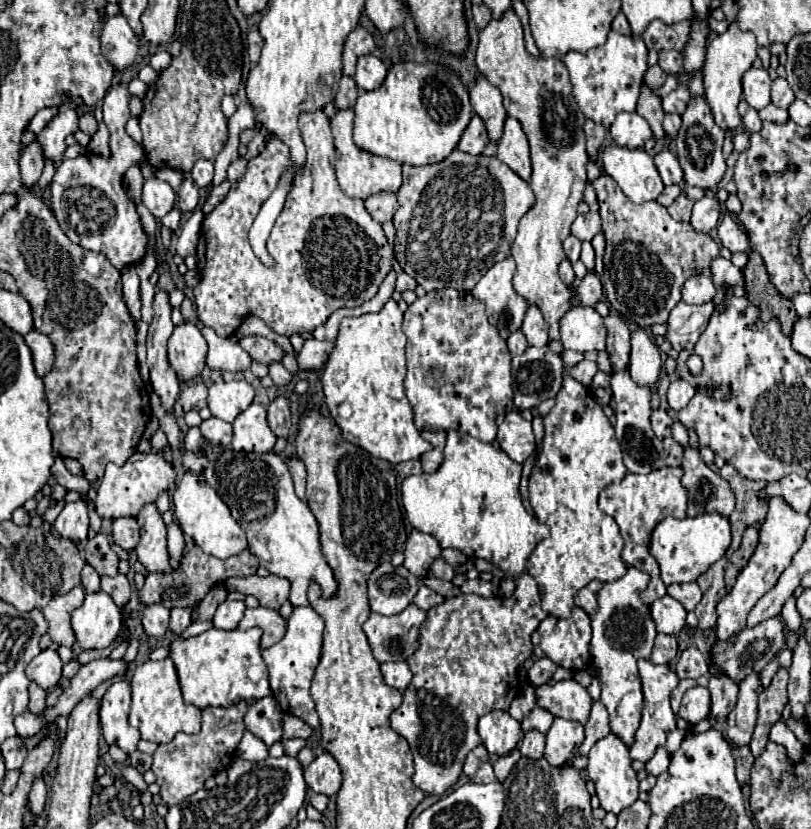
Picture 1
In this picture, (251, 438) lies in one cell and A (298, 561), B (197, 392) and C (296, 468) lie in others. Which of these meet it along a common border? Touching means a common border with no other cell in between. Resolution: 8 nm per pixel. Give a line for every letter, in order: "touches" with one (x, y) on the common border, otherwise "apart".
A: touches (249, 452)
B: apart
C: apart

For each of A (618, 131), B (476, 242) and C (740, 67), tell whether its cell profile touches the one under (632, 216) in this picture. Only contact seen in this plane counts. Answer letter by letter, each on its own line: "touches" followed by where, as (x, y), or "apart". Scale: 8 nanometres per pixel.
A: apart
B: apart
C: apart

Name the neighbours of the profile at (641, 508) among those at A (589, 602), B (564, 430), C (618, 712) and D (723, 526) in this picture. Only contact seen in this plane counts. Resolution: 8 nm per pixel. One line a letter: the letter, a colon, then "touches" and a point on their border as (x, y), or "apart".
A: apart
B: touches (614, 518)
C: touches (646, 586)
D: touches (649, 545)

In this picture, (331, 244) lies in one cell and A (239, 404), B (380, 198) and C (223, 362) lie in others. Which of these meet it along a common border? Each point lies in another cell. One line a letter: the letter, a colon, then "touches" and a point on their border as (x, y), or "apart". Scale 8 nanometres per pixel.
A: apart
B: touches (370, 214)
C: touches (215, 331)

